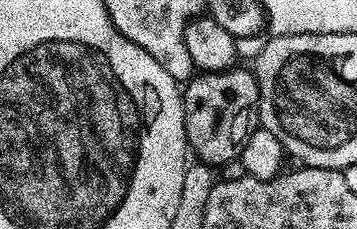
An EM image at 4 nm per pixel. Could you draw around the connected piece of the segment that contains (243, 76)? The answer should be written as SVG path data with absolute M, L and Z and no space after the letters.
M236 70L197 74L187 80L183 88L184 128L191 154L199 162L219 165L238 159L254 130L254 120L260 106L260 90L251 70Z

